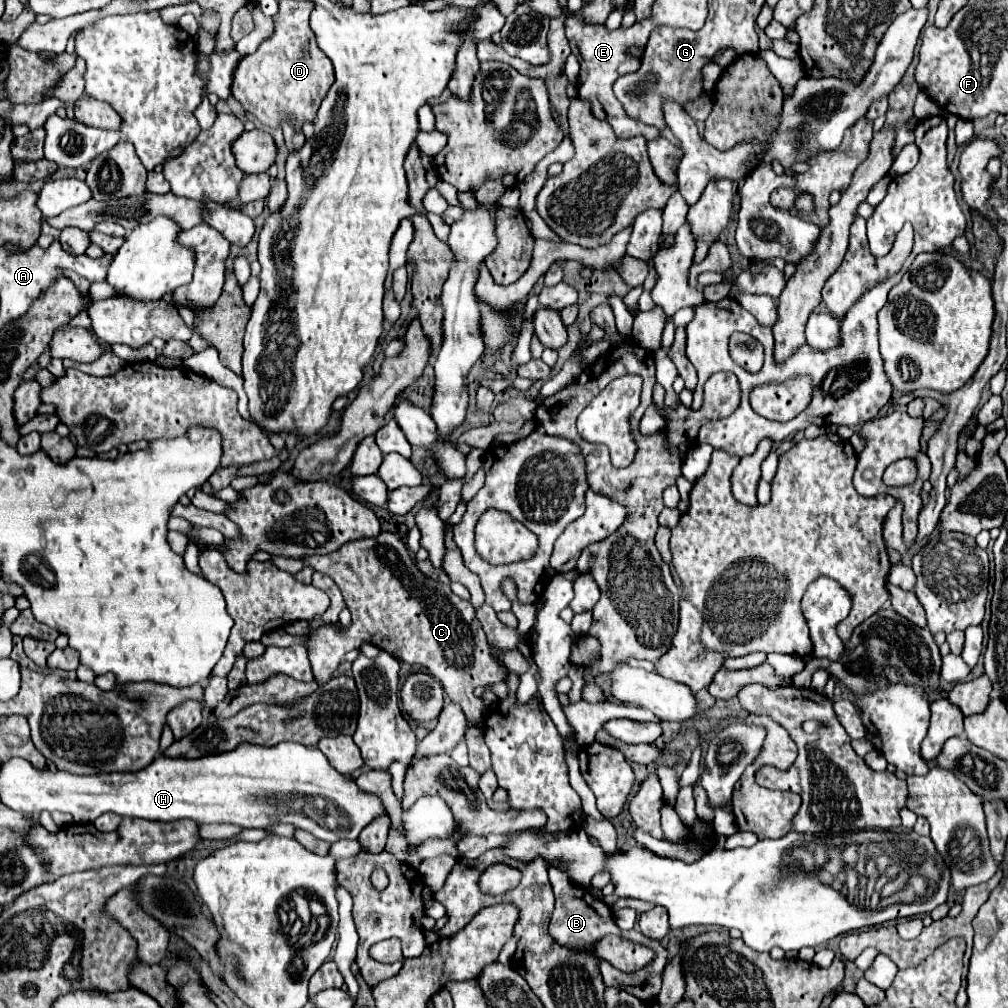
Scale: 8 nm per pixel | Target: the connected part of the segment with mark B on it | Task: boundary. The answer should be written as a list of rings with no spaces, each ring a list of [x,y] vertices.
[[[548,867],[548,877],[551,881],[551,887],[555,896],[555,907],[553,909],[553,917],[551,917],[551,925],[549,925],[549,933],[551,937],[561,943],[561,945],[567,945],[571,949],[587,949],[591,943],[595,943],[597,939],[609,935],[609,933],[615,933],[615,935],[627,935],[627,939],[639,943],[639,945],[655,945],[655,941],[651,941],[649,937],[641,935],[639,931],[631,929],[631,931],[621,931],[615,923],[615,917],[613,917],[613,911],[601,901],[601,899],[587,899],[587,895],[583,897],[581,889],[571,883],[567,879],[567,875],[555,867]]]

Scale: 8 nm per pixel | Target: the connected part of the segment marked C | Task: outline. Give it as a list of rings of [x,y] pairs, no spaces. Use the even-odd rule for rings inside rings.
[[[379,533],[371,539],[345,543],[345,547],[339,547],[329,555],[307,557],[307,563],[333,577],[351,611],[349,627],[337,629],[335,625],[329,625],[309,635],[307,651],[319,685],[331,679],[331,673],[339,667],[339,661],[347,651],[371,643],[409,665],[425,667],[441,681],[451,701],[463,707],[469,723],[483,717],[485,703],[473,695],[473,689],[499,683],[505,669],[491,657],[473,605],[457,597],[449,585],[425,577],[417,569],[407,545],[395,533]]]

